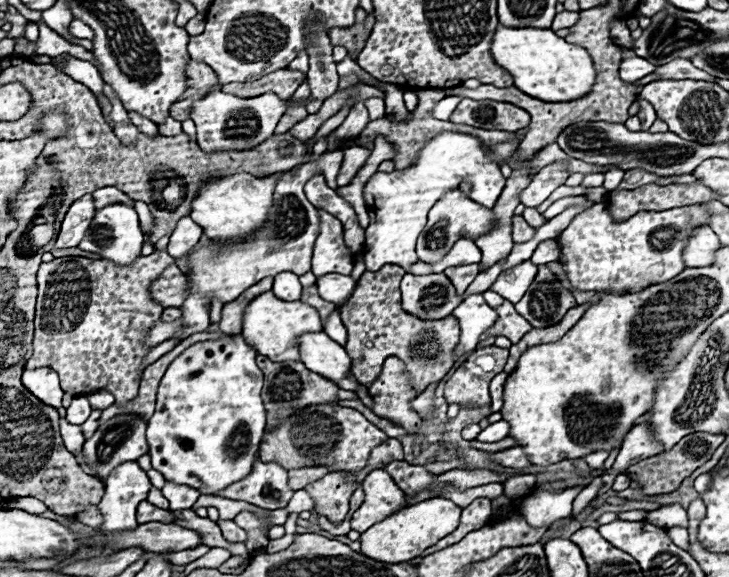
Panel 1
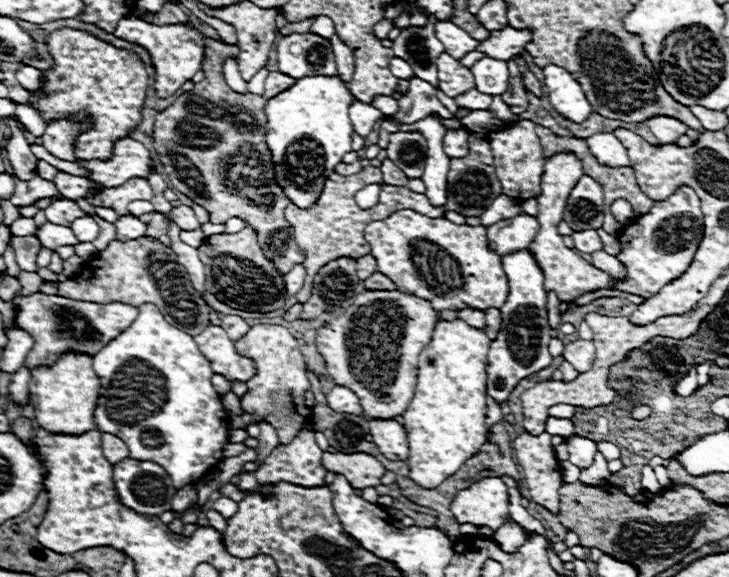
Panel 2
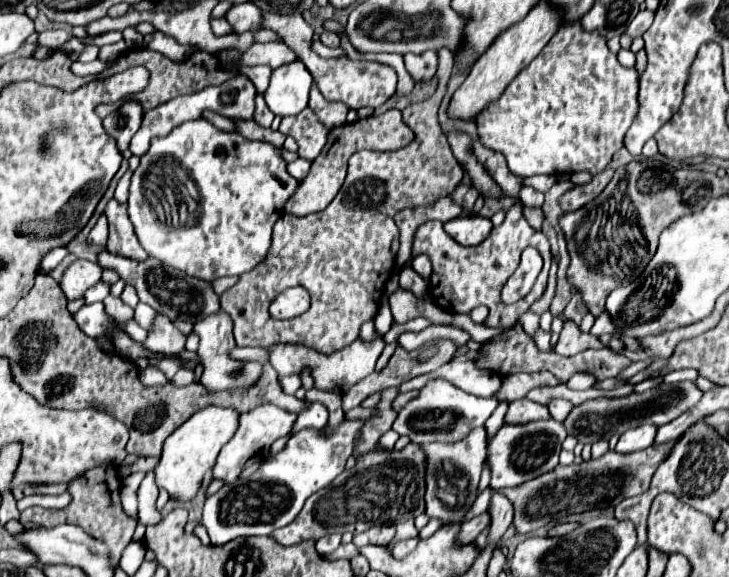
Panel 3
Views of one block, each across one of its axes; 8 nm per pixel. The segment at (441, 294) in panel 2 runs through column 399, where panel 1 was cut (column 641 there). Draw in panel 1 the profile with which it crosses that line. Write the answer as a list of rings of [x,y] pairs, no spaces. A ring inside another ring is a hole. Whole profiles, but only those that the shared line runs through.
[[[602,204],[574,216],[568,228],[562,232],[562,264],[574,290],[612,290],[614,294],[638,292],[650,284],[666,282],[680,274],[686,266],[682,250],[690,240],[694,228],[708,224],[710,212],[700,204],[680,206],[662,212],[638,212],[630,220],[614,222]],[[662,230],[670,230],[670,240],[664,248],[656,248],[652,236]]]

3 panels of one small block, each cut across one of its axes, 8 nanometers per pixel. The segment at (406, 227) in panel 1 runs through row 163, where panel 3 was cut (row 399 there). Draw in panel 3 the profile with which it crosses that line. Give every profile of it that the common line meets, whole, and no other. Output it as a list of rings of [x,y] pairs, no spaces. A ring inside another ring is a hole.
[[[430,380],[422,390],[420,396],[412,402],[408,402],[394,420],[394,432],[410,436],[416,444],[426,442],[442,442],[442,444],[454,444],[458,440],[464,440],[474,428],[484,426],[484,422],[492,416],[492,412],[498,408],[500,400],[480,398],[474,394],[468,394],[460,390],[458,386],[450,384],[448,380]]]

